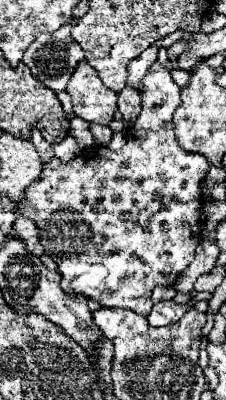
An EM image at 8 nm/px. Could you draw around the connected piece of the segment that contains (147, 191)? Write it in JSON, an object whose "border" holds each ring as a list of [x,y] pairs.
{"border":[[[154,62],[144,76],[140,96],[142,112],[128,128],[128,142],[124,148],[112,152],[104,146],[92,146],[66,164],[58,158],[48,160],[40,182],[28,186],[16,210],[38,224],[40,242],[46,254],[58,264],[64,290],[94,298],[106,308],[126,308],[148,316],[152,308],[152,288],[158,284],[174,284],[180,272],[196,256],[196,246],[202,238],[202,182],[210,162],[202,158],[202,154],[186,152],[176,140],[172,114],[180,106],[180,88],[172,80],[168,68]]]}

